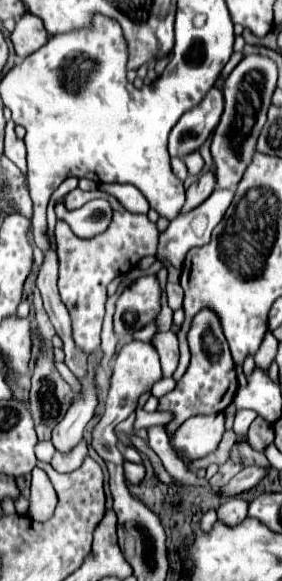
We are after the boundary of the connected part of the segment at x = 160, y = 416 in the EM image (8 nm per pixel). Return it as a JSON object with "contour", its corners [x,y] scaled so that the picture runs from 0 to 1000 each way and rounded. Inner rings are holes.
{"contour":[[[482,706],[482,719],[475,723],[475,740],[489,737],[532,737],[532,733],[560,733],[560,730],[582,730],[596,726],[603,713],[582,713],[582,709],[518,709],[518,706]]]}

